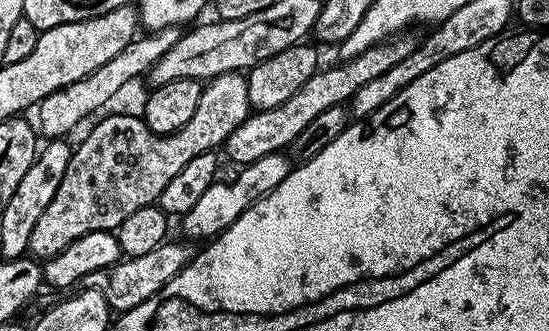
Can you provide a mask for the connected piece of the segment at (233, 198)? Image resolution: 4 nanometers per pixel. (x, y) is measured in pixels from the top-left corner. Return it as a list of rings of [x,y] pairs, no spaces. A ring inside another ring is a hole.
[[[274,152],[265,158],[257,158],[257,162],[242,165],[236,171],[239,173],[228,184],[222,184],[222,182],[211,184],[209,190],[205,190],[205,194],[201,194],[200,200],[194,204],[193,210],[189,210],[182,216],[183,232],[187,235],[184,237],[207,236],[206,238],[214,238],[218,236],[234,220],[241,218],[241,214],[245,214],[245,210],[249,210],[264,196],[277,190],[277,186],[281,186],[281,182],[285,182],[292,167],[292,161],[283,152]]]

